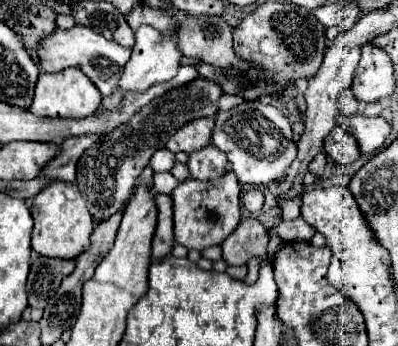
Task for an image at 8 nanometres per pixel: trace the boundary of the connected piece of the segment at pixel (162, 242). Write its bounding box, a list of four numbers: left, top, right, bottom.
[153,195,175,261]

